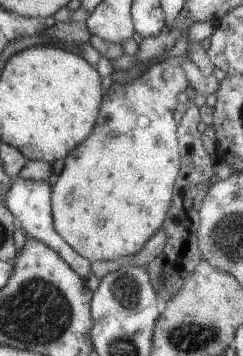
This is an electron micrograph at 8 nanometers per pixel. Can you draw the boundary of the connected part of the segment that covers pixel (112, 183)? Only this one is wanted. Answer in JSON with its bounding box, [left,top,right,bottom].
[50,22,214,262]

